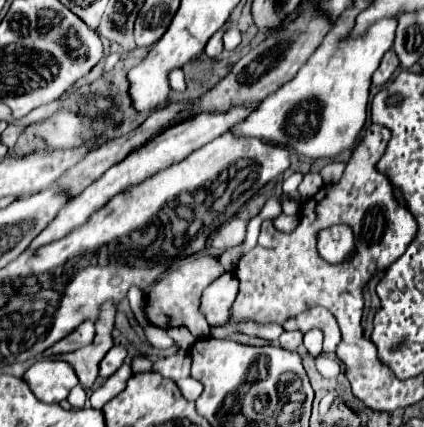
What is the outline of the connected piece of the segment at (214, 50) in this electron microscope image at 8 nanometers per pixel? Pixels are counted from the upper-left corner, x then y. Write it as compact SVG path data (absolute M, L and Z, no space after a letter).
M225 25L221 31L217 31L217 33L209 39L209 43L207 43L207 47L205 47L205 55L207 55L207 57L213 59L213 57L217 57L217 55L223 51L223 41L221 41L221 37L223 37L223 33L227 31L227 27L229 27L229 25Z

